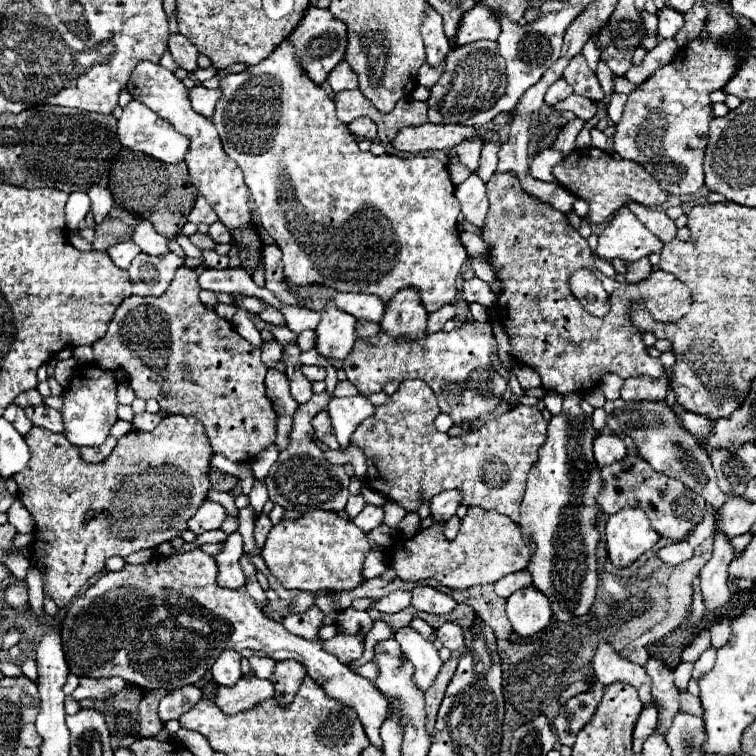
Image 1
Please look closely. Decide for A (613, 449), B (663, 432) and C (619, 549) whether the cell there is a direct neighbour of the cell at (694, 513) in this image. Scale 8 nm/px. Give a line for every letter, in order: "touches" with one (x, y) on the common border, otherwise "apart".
A: touches (613, 463)
B: touches (672, 478)
C: touches (644, 514)

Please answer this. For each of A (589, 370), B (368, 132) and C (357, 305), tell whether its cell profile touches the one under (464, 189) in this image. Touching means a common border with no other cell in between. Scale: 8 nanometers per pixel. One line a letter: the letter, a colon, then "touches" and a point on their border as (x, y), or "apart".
A: touches (488, 205)
B: apart
C: apart

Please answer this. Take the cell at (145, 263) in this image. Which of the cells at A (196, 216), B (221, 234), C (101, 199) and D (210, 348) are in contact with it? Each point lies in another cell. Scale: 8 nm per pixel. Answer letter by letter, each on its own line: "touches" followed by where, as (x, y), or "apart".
A: apart
B: apart
C: apart
D: touches (164, 291)

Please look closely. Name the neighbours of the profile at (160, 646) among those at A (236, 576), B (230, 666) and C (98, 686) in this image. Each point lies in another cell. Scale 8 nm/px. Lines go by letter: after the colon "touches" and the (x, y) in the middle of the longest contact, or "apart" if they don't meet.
A: touches (217, 576)
B: touches (221, 652)
C: touches (106, 677)

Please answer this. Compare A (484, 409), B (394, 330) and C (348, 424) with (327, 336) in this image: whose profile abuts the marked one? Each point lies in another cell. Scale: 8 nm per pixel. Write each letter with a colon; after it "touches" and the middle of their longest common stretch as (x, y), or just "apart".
A: touches (351, 350)
B: apart
C: apart

